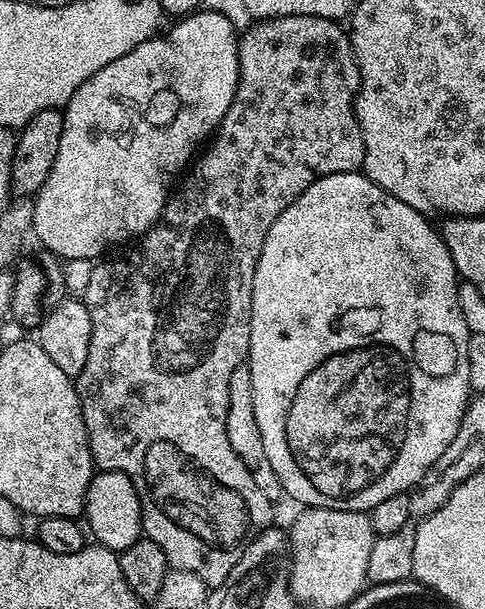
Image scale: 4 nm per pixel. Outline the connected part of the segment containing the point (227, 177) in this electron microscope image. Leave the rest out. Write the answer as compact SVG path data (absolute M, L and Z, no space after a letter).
M278 17L255 20L250 28L239 36L238 90L235 91L232 103L212 140L205 146L206 154L204 149L201 156L193 162L192 168L185 174L186 182L182 186L179 184L171 192L166 204L161 206L162 218L158 225L151 224L147 228L135 244L139 245L127 257L114 257L111 261L102 259L95 264L84 298L86 310L92 319L92 339L88 343L88 359L84 363L84 371L80 371L76 378L76 388L94 464L99 470L117 471L132 479L142 504L143 534L150 537L152 543L160 546L160 551L164 551L171 569L192 571L192 575L200 575L200 579L204 579L204 583L211 587L224 585L234 576L240 559L246 554L250 544L258 538L259 533L271 528L273 521L270 520L274 517L275 506L268 499L268 495L264 495L260 492L260 487L256 487L248 467L244 467L244 459L240 459L240 455L232 451L232 443L228 443L226 430L228 379L232 377L232 371L243 368L244 362L250 356L252 287L264 239L272 223L276 223L278 216L313 181L337 173L357 173L362 169L364 139L356 112L358 84L362 80L347 30L340 26L342 25L337 20L328 18Z

